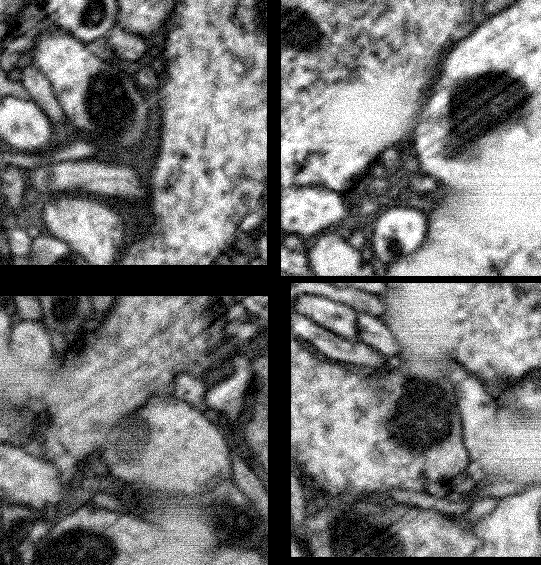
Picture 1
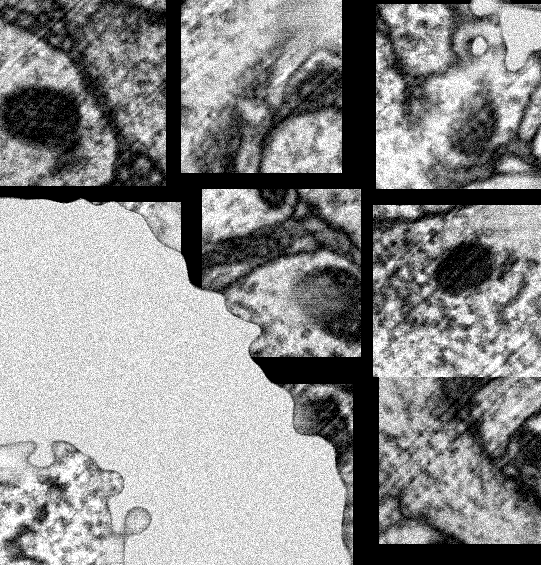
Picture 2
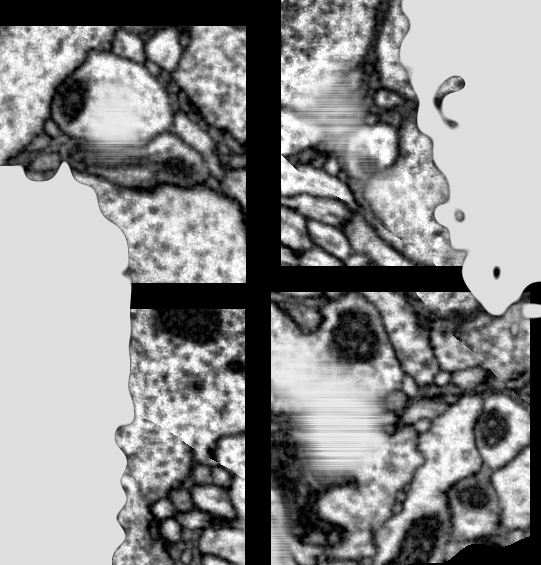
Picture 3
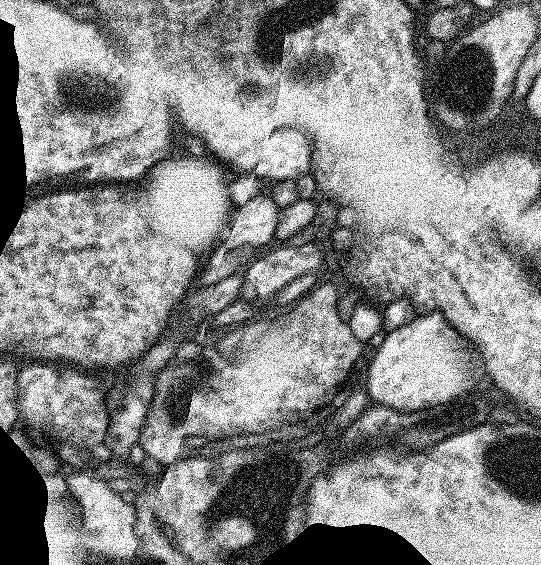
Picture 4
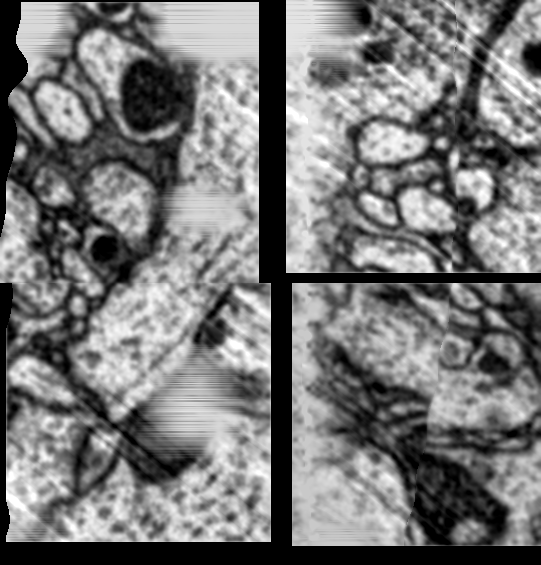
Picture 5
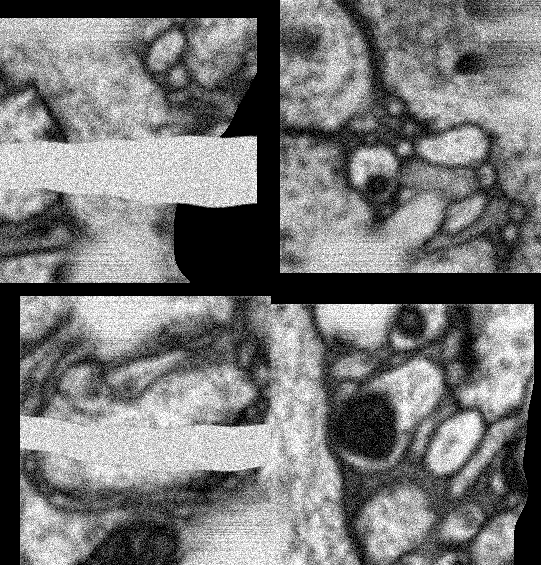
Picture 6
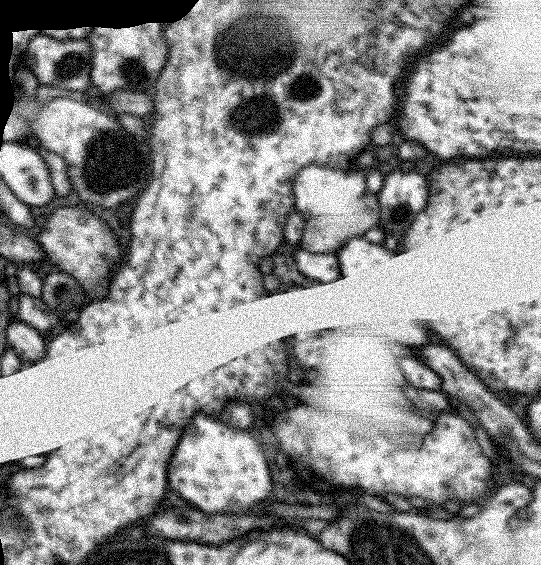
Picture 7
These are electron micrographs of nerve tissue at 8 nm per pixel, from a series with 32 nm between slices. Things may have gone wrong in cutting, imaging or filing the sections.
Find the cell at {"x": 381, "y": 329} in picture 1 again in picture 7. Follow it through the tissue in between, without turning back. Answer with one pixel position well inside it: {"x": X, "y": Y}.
{"x": 419, "y": 376}

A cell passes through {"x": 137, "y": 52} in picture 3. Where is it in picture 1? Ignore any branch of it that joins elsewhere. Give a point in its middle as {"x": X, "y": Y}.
{"x": 191, "y": 389}

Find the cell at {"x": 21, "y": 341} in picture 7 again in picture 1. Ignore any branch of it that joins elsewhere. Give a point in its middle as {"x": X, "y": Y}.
{"x": 30, "y": 342}

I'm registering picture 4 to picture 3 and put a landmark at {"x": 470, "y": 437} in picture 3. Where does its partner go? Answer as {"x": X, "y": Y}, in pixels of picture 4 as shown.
{"x": 84, "y": 517}

